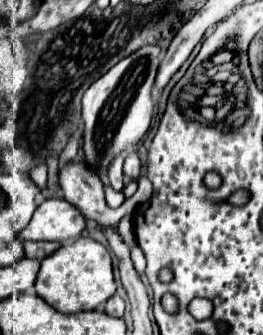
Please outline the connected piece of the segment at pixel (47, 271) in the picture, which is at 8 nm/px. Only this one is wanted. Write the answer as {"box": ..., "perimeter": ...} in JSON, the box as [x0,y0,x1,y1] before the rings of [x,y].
{"box":[35,237,115,315],"perimeter":[[[79,237],[71,245],[61,245],[61,249],[41,261],[35,291],[45,303],[49,303],[59,313],[69,315],[99,309],[109,297],[115,295],[115,279],[107,247],[89,237]]]}

